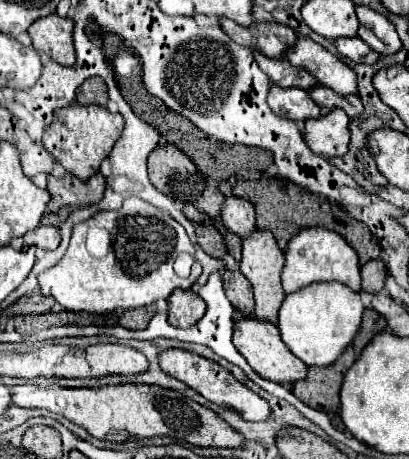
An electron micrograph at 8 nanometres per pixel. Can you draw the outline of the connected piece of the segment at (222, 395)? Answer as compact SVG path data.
M173 348L173 350L165 350L161 352L159 356L159 364L163 368L165 374L181 380L183 384L187 384L189 388L193 388L195 392L199 392L203 398L215 402L215 404L221 404L225 408L233 408L235 412L241 414L241 418L245 420L251 420L251 422L265 422L271 414L271 408L269 404L257 396L255 392L251 392L249 388L245 388L241 382L237 382L233 378L231 372L227 372L225 368L221 368L217 362L213 360L207 360L199 354L193 354L193 352L187 352L187 350L179 350L179 348Z

